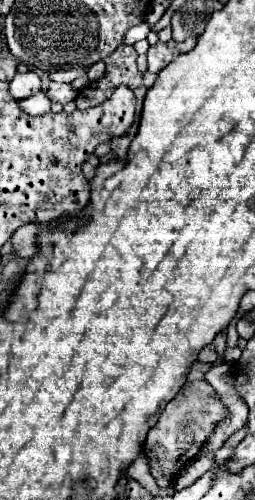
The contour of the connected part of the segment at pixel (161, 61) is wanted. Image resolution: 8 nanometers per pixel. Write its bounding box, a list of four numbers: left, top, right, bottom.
[148,37,196,75]

